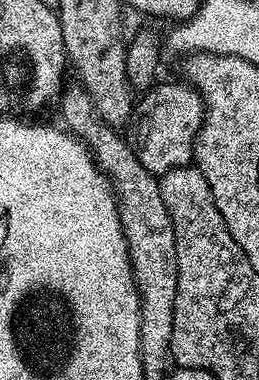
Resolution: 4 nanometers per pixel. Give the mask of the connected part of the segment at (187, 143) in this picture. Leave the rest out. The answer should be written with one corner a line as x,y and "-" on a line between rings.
158,82
140,96
137,108
133,111
133,120
129,123
127,138
133,145
133,152
139,161
151,172
152,175
162,176
176,167
188,167
193,163
193,144
197,141
197,134
201,128
203,118
203,104
201,96
192,86
181,83

